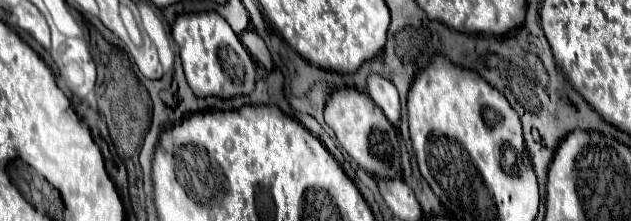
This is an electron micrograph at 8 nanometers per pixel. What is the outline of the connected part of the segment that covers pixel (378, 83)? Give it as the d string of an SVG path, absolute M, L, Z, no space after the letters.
M375 73L369 75L367 95L383 109L385 117L393 125L399 121L399 93L387 79L383 79L381 75L375 75Z

